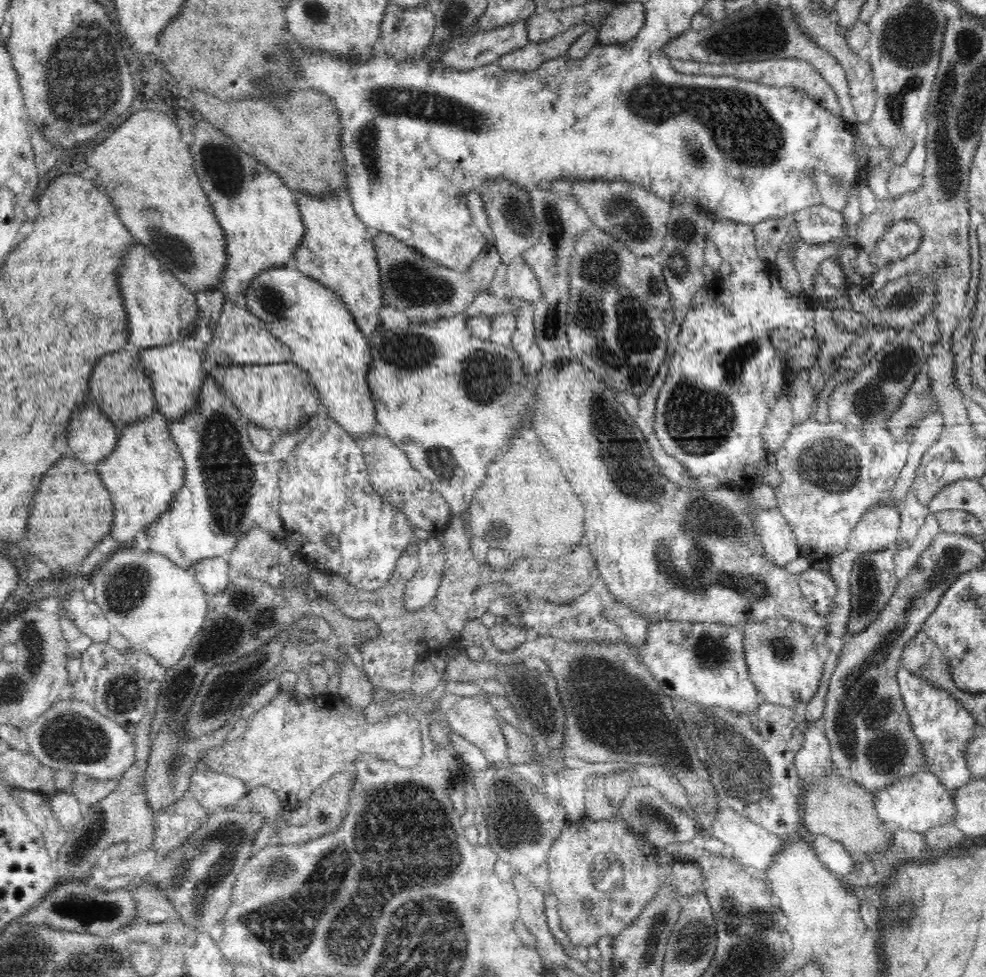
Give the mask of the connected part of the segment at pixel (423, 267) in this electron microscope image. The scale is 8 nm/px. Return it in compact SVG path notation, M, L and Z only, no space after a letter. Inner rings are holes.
M476 188L467 192L465 197L476 228L491 243L480 254L480 258L473 263L468 273L456 273L456 271L419 254L391 234L378 232L376 229L370 230L369 236L374 243L380 265L380 282L384 304L394 306L398 311L404 311L412 322L430 323L465 313L472 306L476 295L490 291L488 285L494 279L498 266L503 264L501 255L494 246L495 236L484 208L482 193Z

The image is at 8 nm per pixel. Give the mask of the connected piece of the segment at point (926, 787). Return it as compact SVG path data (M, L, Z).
M926 769L911 777L902 777L892 786L874 793L874 806L880 820L890 827L896 826L920 834L933 826L953 824L953 816L957 813L953 801L954 794L940 783L940 778Z

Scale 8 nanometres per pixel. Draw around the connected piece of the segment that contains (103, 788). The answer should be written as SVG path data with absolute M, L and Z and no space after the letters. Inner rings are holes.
M74 774L73 796L87 808L107 798L117 788L117 779L100 780L86 774Z

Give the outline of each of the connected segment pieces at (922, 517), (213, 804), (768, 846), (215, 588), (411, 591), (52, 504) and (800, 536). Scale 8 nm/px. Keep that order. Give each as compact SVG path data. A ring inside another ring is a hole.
M910 490L906 495L901 508L901 524L899 527L899 538L901 540L914 540L918 531L927 522L928 516L932 515L928 506L924 506L918 502L915 490Z
M200 762L192 771L189 794L194 795L196 801L206 809L212 808L209 811L216 811L218 806L230 808L245 802L248 791L240 778L224 776L210 770L208 764Z
M718 806L715 820L711 822L711 832L708 834L719 838L729 846L733 851L732 857L740 861L744 867L752 867L763 876L765 871L774 864L776 856L782 854L784 841L781 838L728 807Z
M222 557L202 559L195 564L194 569L196 580L206 594L211 596L226 590L230 579L227 559Z
M440 538L419 540L417 571L405 587L404 602L408 611L418 610L432 602L444 576L446 553Z
M63 456L43 474L32 498L25 528L25 537L30 542L28 552L52 568L79 565L100 539L109 534L114 522L112 506L110 491L94 467L74 456Z
M806 420L792 428L784 448L778 452L782 484L774 488L777 507L794 533L800 556L810 563L830 562L847 549L852 529L868 509L893 500L897 478L907 464L915 427L916 422L913 422L902 440L896 440L885 426L874 423L852 426L840 422L823 424Z

